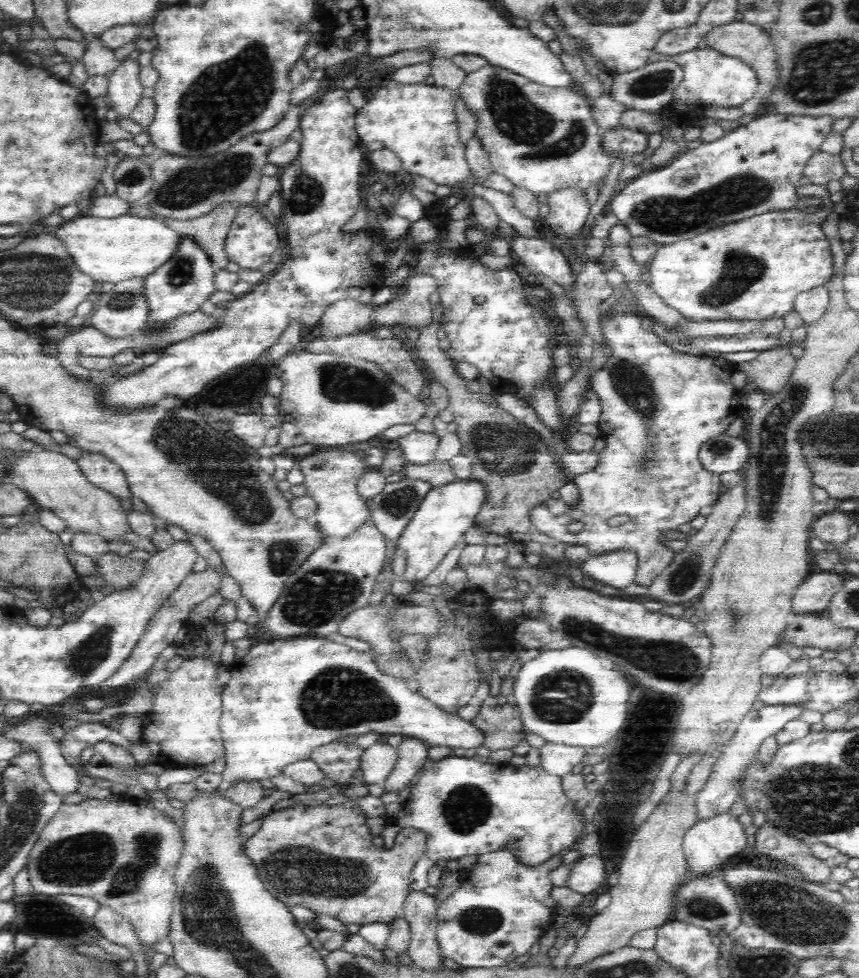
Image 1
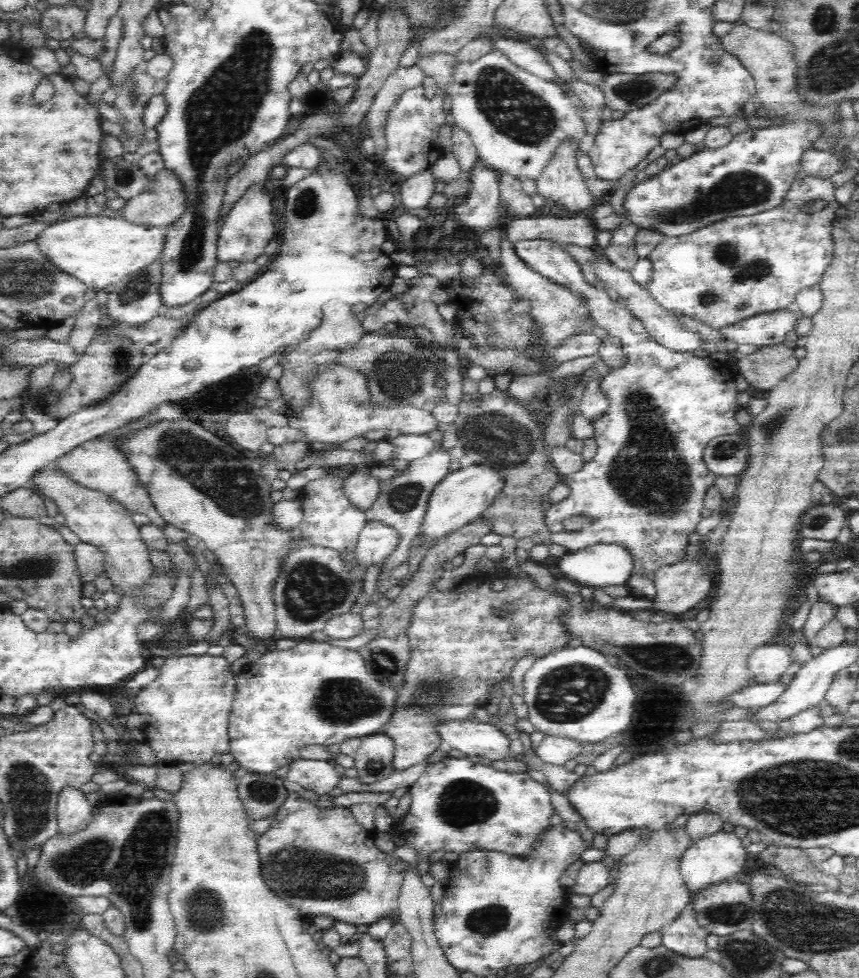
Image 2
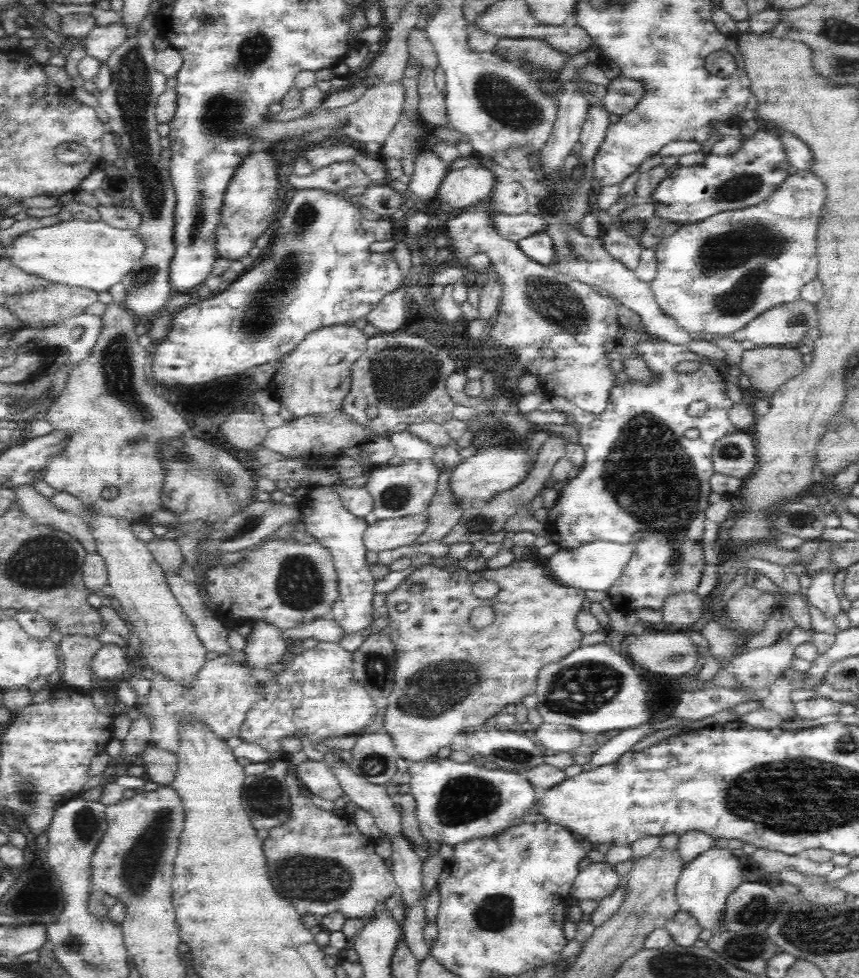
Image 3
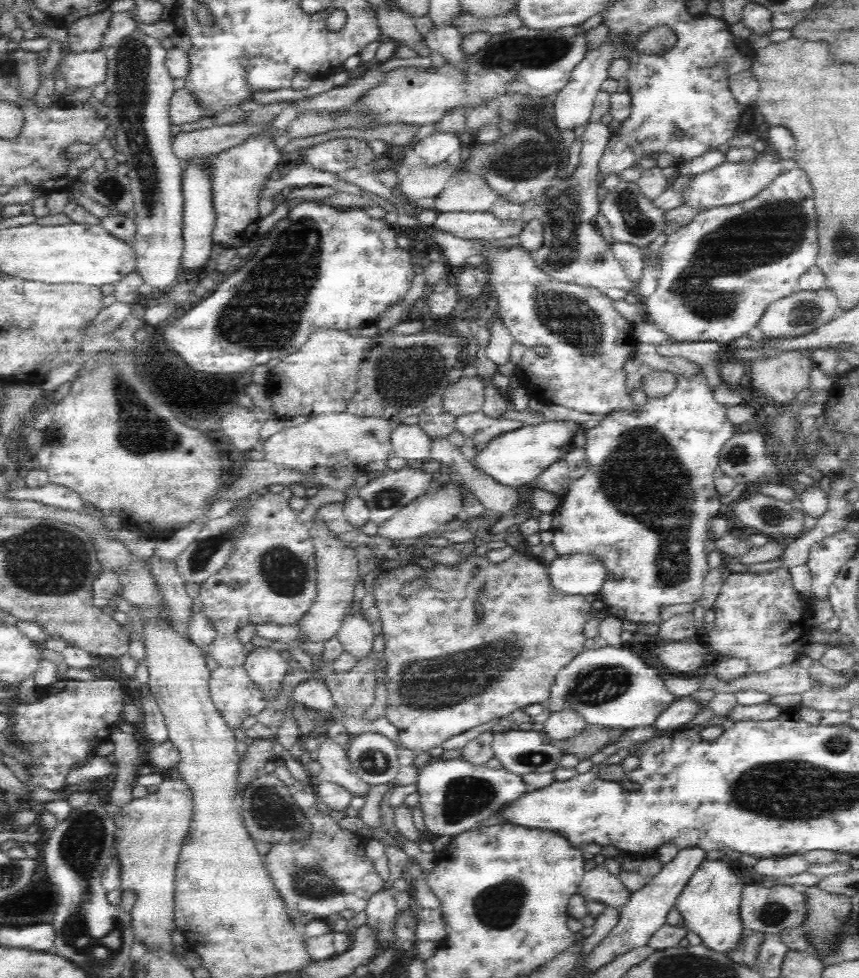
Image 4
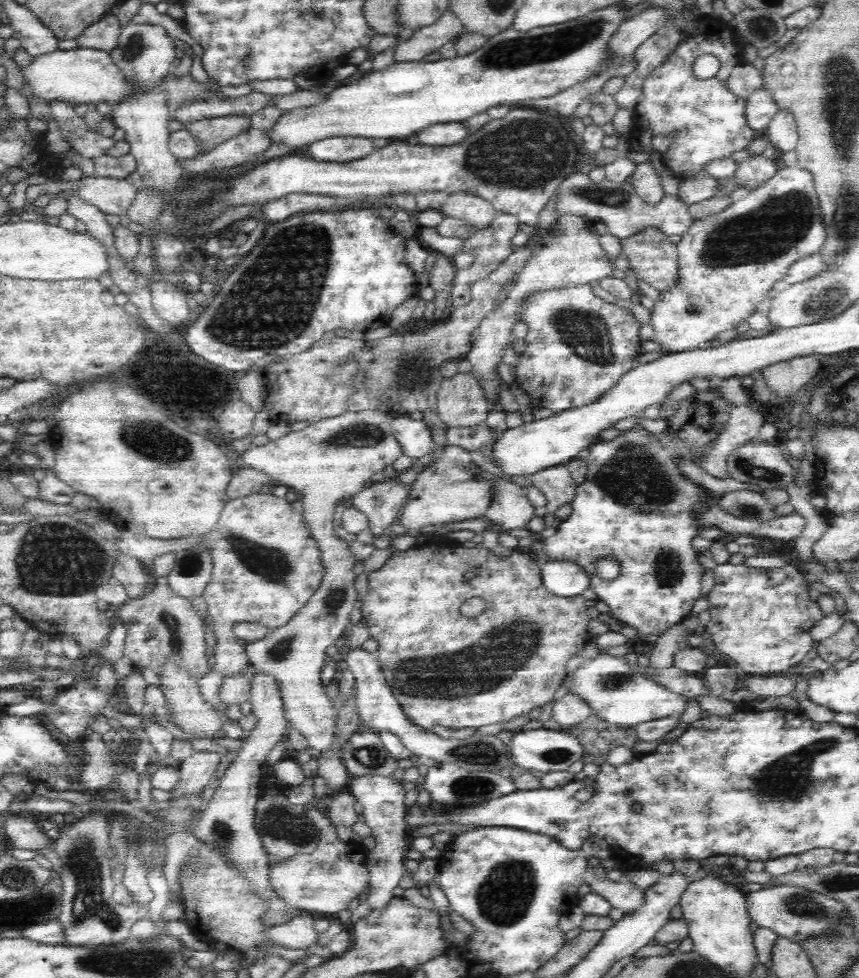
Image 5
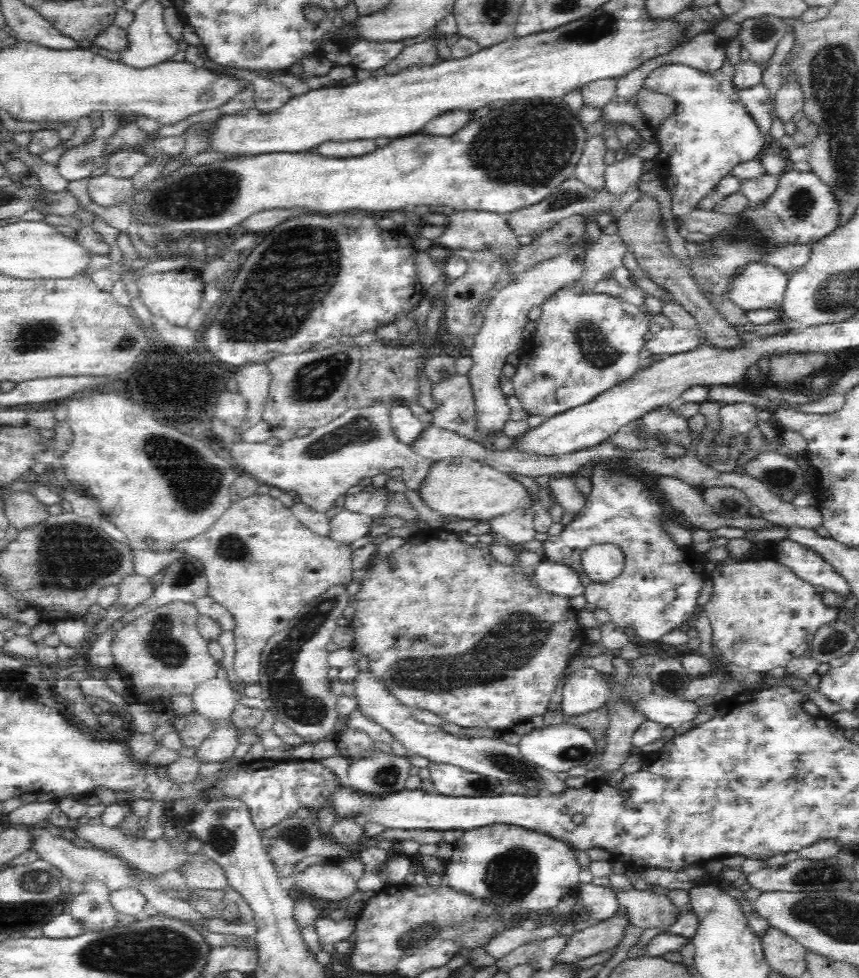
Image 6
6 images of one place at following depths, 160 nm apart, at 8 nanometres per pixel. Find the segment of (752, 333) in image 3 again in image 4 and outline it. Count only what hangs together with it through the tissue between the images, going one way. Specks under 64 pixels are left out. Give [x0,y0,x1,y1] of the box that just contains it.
[757,286,842,339]

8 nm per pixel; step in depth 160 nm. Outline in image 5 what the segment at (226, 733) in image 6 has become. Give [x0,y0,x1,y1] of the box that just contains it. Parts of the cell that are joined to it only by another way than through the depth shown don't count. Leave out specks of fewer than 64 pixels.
[172,750,222,798]

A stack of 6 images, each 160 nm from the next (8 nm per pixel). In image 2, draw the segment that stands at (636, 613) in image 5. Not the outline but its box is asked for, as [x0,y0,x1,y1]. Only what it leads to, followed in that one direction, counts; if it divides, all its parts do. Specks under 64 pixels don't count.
[515,239,740,601]

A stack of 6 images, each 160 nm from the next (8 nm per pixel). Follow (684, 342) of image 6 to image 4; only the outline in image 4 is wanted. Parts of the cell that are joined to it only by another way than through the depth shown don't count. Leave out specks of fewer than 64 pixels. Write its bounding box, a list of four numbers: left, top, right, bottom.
[643,166,818,343]

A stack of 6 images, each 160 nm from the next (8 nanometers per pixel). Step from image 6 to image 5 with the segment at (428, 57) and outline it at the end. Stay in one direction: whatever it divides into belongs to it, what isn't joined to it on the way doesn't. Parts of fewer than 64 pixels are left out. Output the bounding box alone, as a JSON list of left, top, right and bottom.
[394,9,463,63]

